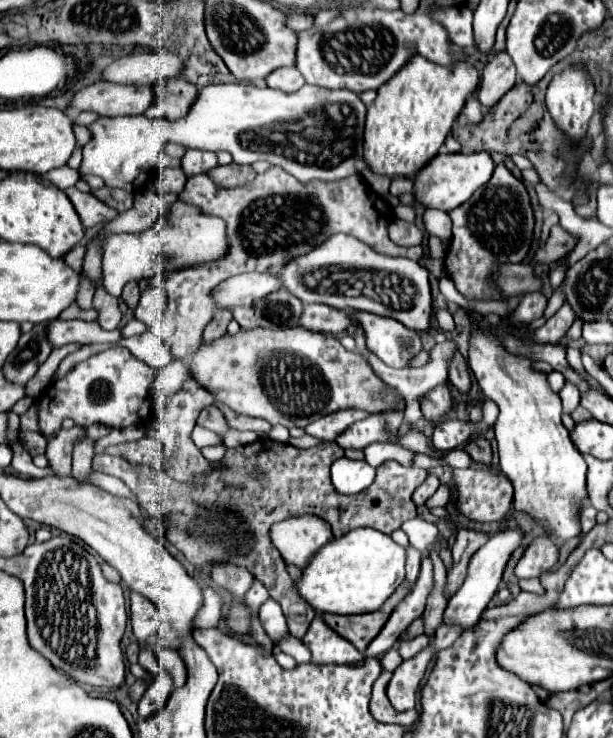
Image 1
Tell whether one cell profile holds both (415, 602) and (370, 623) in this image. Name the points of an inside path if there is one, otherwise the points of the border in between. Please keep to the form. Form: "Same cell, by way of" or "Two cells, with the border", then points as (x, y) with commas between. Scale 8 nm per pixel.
Two cells, with the border (371, 643), (383, 629), (383, 626), (387, 623), (393, 610), (399, 605), (399, 602), (404, 600), (405, 596), (408, 596), (409, 590)

